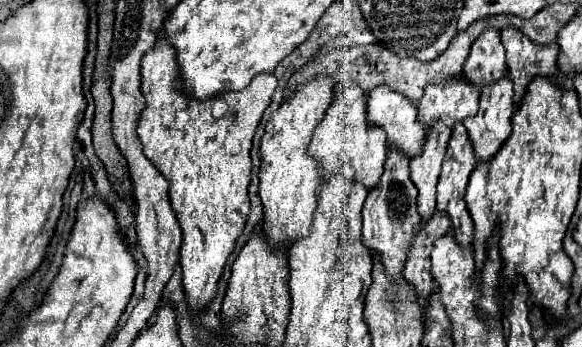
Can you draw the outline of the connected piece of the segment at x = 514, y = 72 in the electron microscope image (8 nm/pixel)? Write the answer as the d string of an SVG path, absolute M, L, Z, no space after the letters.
M507 27L501 33L507 51L507 69L513 81L513 103L521 105L535 77L553 77L557 71L557 45L535 45L521 31Z

